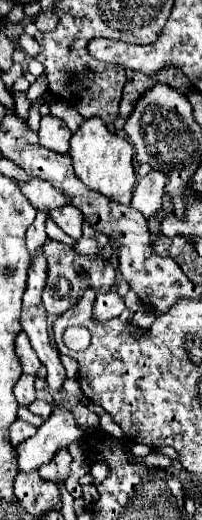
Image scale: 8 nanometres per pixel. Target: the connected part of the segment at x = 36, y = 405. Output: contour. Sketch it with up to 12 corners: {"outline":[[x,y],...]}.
{"outline":[[35,400],[29,406],[33,414],[49,418],[53,406],[45,400]]}

